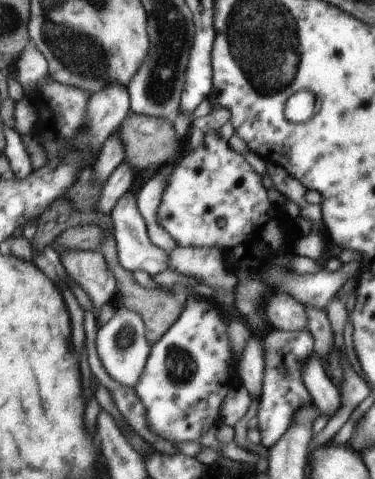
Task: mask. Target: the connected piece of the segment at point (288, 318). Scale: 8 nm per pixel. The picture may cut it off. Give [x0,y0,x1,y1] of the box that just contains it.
[267,290,305,330]

